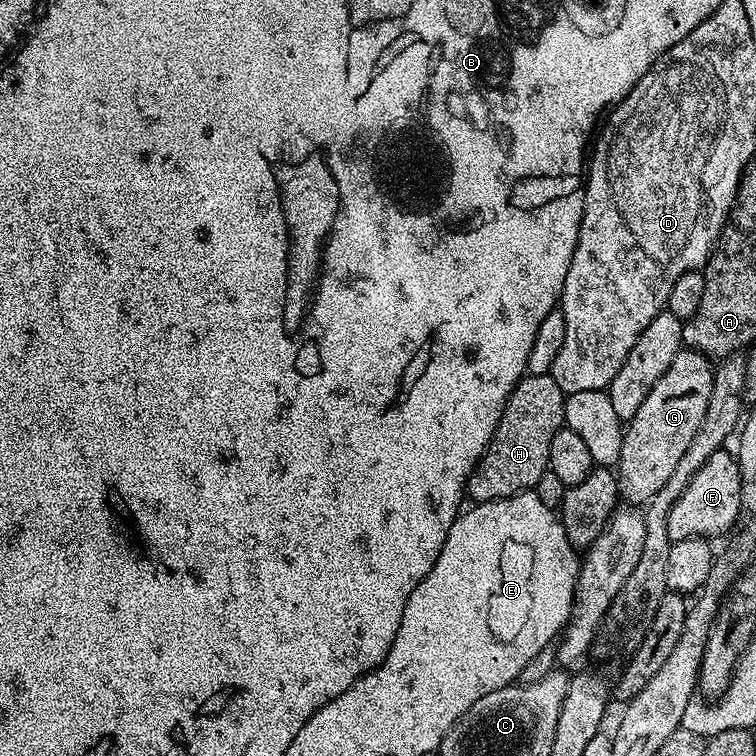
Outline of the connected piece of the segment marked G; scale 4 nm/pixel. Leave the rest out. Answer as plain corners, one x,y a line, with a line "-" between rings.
687,346
681,348
680,353
674,358
674,362
670,362
666,374
662,374
662,378
658,378
658,382
654,382
650,394
646,394
646,402
642,402
638,414
634,414
634,418
627,421
618,465
618,492
623,499
624,496
628,499
625,501
629,505
646,505
669,481
670,474
682,459
682,454
689,449
694,434
698,433
698,428
706,415
706,408
710,406
713,371
714,364
709,357
703,356
700,352

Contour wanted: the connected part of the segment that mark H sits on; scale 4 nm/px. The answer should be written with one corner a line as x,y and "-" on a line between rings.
526,374
516,383
516,389
509,396
502,418
494,430
492,441
468,479
466,492
469,497
473,496
471,499
475,503
485,504
535,489
538,478
548,471
550,442
554,434
565,427
565,395
550,374

